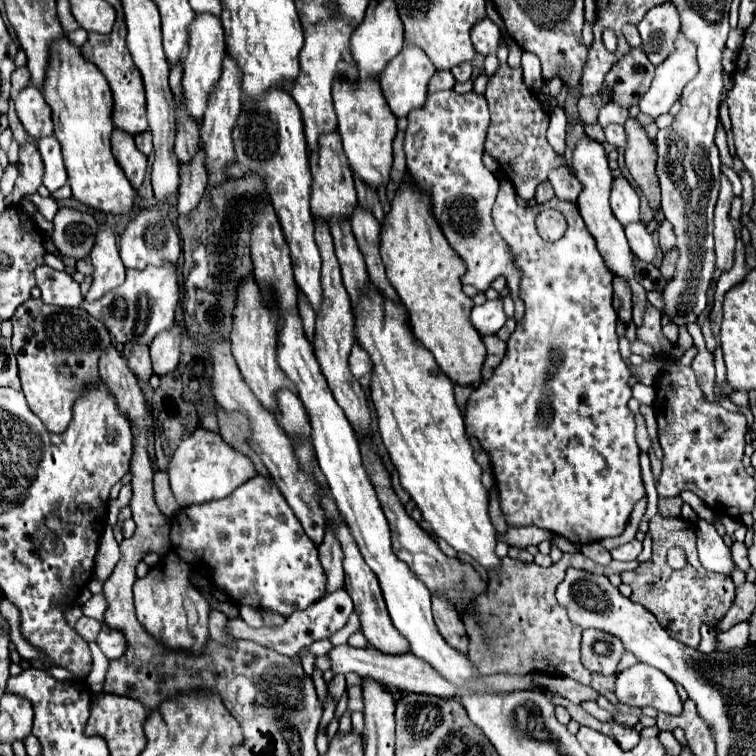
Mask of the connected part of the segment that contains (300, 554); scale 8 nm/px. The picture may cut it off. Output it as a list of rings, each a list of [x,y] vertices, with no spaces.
[[[257,474],[249,482],[241,484],[227,498],[207,504],[195,504],[191,508],[179,508],[171,516],[171,546],[177,548],[177,554],[187,564],[197,564],[211,582],[225,588],[229,598],[239,606],[245,604],[289,616],[291,612],[303,610],[311,602],[319,600],[319,592],[323,592],[325,580],[317,548],[303,532],[301,522],[295,518],[293,510],[285,502],[271,476]]]

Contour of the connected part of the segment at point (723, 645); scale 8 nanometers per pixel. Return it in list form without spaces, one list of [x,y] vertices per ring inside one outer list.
[[[741,622],[727,632],[719,632],[715,650],[729,652],[729,650],[735,650],[735,648],[743,648],[745,642],[747,642],[747,622]]]

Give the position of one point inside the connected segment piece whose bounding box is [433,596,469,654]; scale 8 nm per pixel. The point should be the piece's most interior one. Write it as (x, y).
(447, 620)

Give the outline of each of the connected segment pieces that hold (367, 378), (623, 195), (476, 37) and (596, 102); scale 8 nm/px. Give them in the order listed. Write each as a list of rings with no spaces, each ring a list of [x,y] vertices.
[[[359,344],[353,346],[351,356],[349,356],[349,368],[351,374],[355,376],[355,380],[359,380],[359,384],[367,390],[369,382],[371,382],[371,372],[373,372],[373,364],[367,352],[363,352],[363,348]]]
[[[617,176],[613,180],[609,202],[611,202],[611,210],[615,218],[623,226],[633,220],[639,220],[639,196],[623,176]]]
[[[483,18],[477,24],[473,24],[471,42],[473,42],[473,48],[481,54],[485,54],[485,56],[495,54],[499,42],[501,42],[501,32],[489,18]]]
[[[595,94],[595,96],[581,96],[579,98],[579,118],[587,124],[595,122],[597,116],[599,116],[599,110],[603,106],[603,100],[601,100],[601,94]]]

